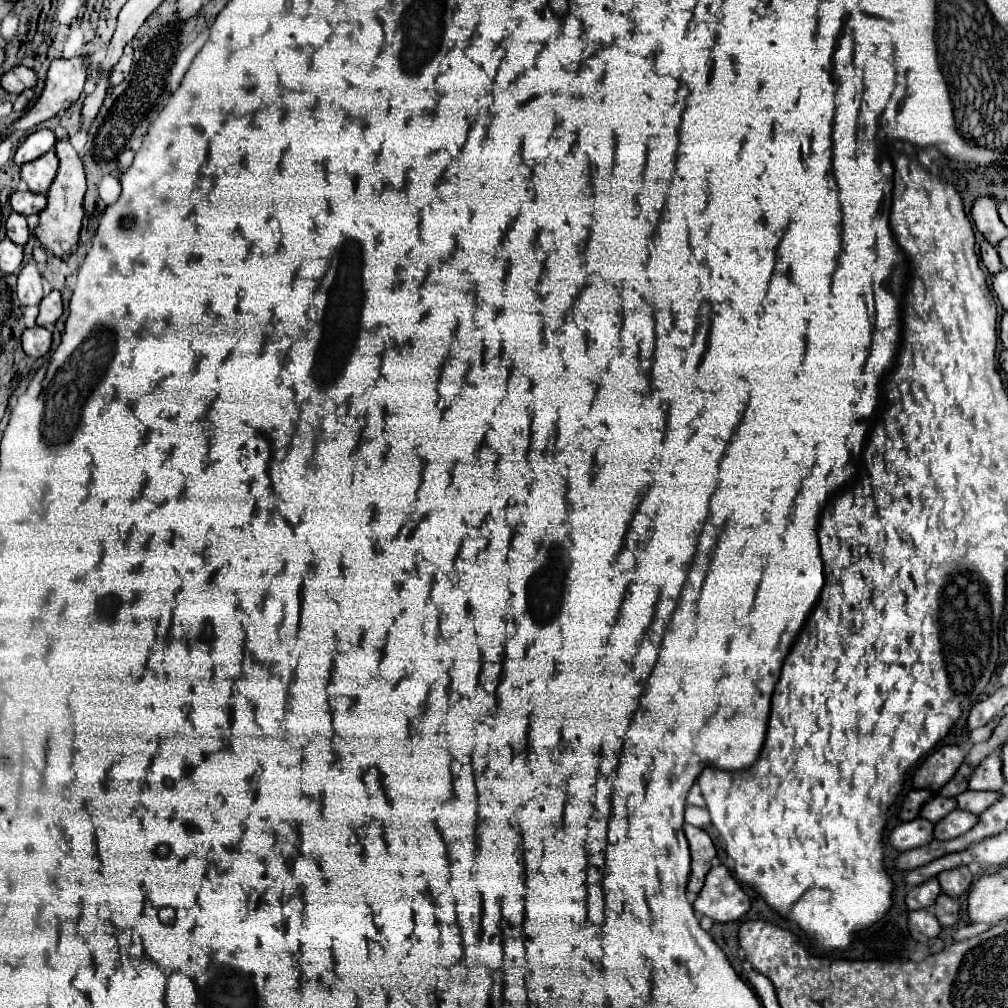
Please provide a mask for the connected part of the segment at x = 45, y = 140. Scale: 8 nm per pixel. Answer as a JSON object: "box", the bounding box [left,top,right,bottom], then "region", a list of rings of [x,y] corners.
{"box":[14,129,56,165],"region":[[[40,129],[40,131],[34,131],[32,135],[26,137],[26,141],[18,147],[16,155],[14,155],[14,163],[16,165],[24,165],[28,161],[34,161],[38,159],[40,155],[48,153],[50,149],[54,149],[54,143],[56,143],[56,137],[50,129]]]}

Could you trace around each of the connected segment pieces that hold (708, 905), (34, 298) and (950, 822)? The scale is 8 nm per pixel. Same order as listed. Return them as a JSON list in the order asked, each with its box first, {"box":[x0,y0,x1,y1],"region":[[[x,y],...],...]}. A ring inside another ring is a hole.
[{"box":[694,865,750,923],"region":[[[724,865],[710,869],[704,881],[694,909],[714,921],[726,923],[744,917],[750,909],[750,897],[746,891],[732,879]]]},{"box":[16,261,44,305],"region":[[[28,261],[24,269],[18,275],[18,287],[16,287],[18,299],[22,305],[38,305],[44,297],[42,291],[42,273],[36,265],[36,261]]]},{"box":[934,809,978,841],"region":[[[954,809],[948,813],[948,817],[944,817],[942,821],[938,821],[934,825],[934,839],[938,839],[938,841],[954,839],[954,837],[966,833],[968,829],[972,829],[976,821],[978,821],[978,815],[966,813],[962,809]]]}]

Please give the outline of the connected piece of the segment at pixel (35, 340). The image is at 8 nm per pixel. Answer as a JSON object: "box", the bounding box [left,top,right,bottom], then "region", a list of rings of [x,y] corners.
{"box":[22,327,52,357],"region":[[[32,327],[22,333],[22,349],[30,357],[42,357],[50,349],[52,333],[44,327]]]}

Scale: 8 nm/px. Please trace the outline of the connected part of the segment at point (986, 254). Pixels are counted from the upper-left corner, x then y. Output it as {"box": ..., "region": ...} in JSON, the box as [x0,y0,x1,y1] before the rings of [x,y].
{"box":[980,241,1002,275],"region":[[[982,241],[982,243],[980,243],[980,255],[982,255],[982,263],[984,263],[984,267],[986,267],[992,275],[998,273],[998,269],[1002,267],[1002,263],[1000,263],[998,251],[996,251],[988,241]]]}

